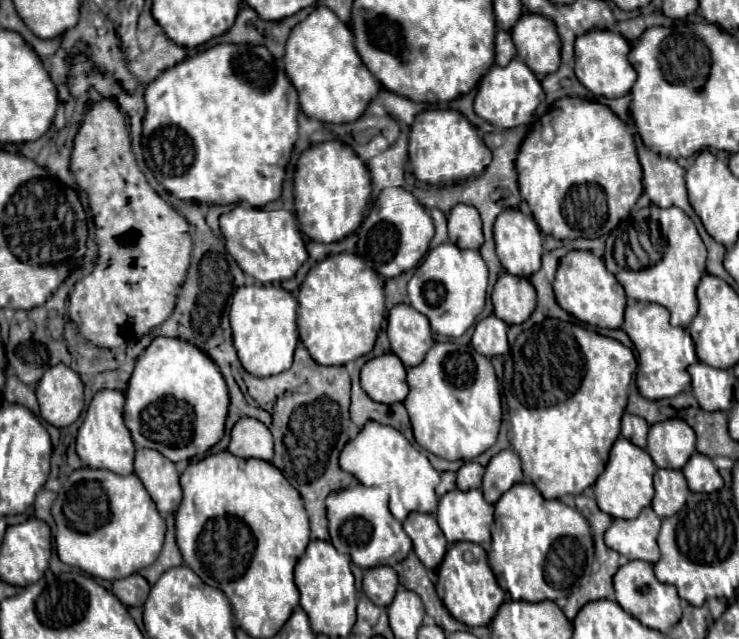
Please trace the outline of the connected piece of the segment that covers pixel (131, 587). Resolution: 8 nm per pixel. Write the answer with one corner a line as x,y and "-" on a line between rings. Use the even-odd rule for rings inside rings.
133,573
125,579
113,581
113,595
117,595
125,605
141,607
149,595
149,583
139,573

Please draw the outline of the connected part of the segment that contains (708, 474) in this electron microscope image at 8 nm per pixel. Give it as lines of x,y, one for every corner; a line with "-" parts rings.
693,453
689,457
689,463
681,471
683,471
691,491
713,493
713,491
719,491
723,487
723,479
707,455

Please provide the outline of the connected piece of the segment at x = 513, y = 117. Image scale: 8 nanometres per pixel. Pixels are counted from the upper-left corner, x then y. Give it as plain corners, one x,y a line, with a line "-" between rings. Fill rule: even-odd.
513,57
505,67
493,65
487,71
487,75
481,79
475,95
475,113
499,129
511,129
529,123
537,105
543,99
545,99
545,91
539,79
533,75
533,71
529,71
529,67
525,67
521,59

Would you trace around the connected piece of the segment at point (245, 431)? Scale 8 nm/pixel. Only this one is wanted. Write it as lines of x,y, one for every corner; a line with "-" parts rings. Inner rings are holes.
241,417
233,429
229,439
229,451
237,457
255,457
271,461
273,457
273,437
271,431
257,419

